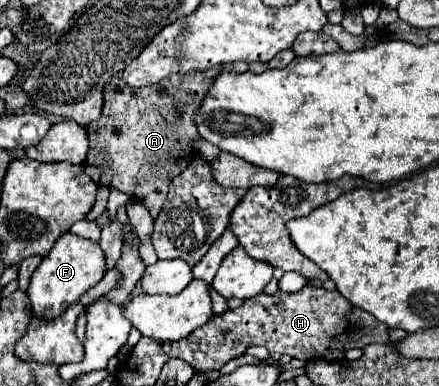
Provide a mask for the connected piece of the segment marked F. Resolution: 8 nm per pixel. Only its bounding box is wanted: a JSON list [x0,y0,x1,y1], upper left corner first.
[27,232,107,318]

